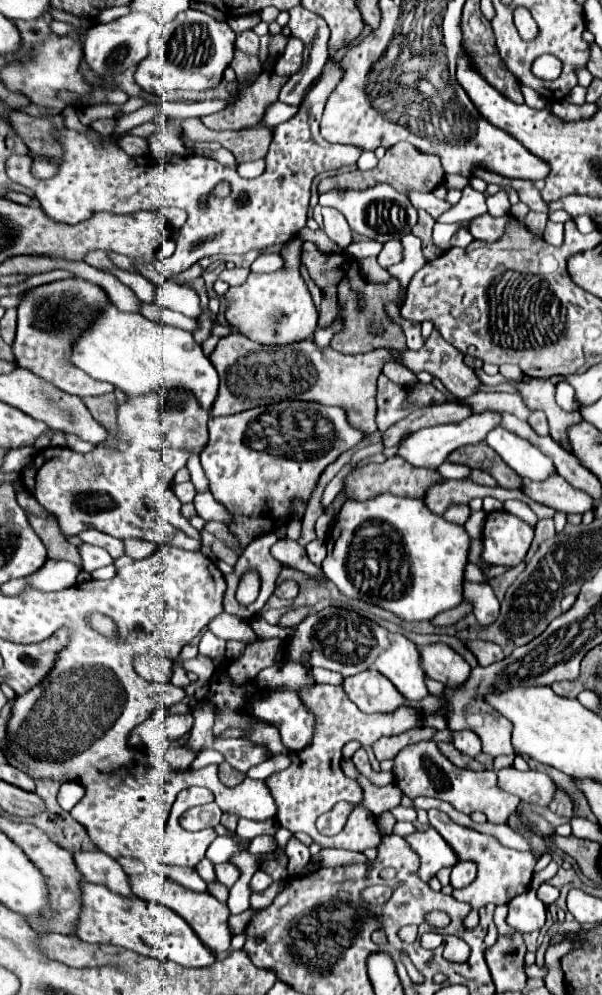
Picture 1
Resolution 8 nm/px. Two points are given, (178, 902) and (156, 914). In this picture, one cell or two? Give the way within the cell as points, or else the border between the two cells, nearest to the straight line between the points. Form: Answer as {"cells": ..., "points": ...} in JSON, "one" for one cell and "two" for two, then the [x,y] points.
{"cells":"two","points":[[138,897],[147,902],[162,904],[176,912],[193,928],[195,934],[203,941],[203,944],[211,948],[213,952],[216,952],[216,955]]}

